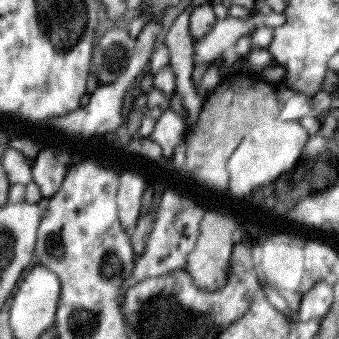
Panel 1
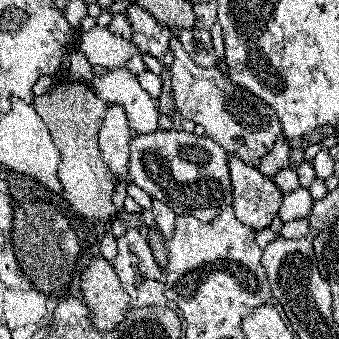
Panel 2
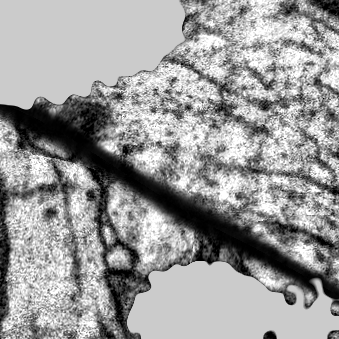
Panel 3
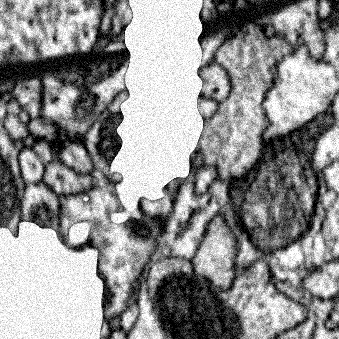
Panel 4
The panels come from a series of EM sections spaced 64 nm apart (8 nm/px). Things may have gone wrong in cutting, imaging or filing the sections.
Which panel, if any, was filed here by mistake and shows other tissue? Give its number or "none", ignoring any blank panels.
3

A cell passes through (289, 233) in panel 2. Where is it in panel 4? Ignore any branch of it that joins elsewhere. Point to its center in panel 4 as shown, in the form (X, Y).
(31, 169)

